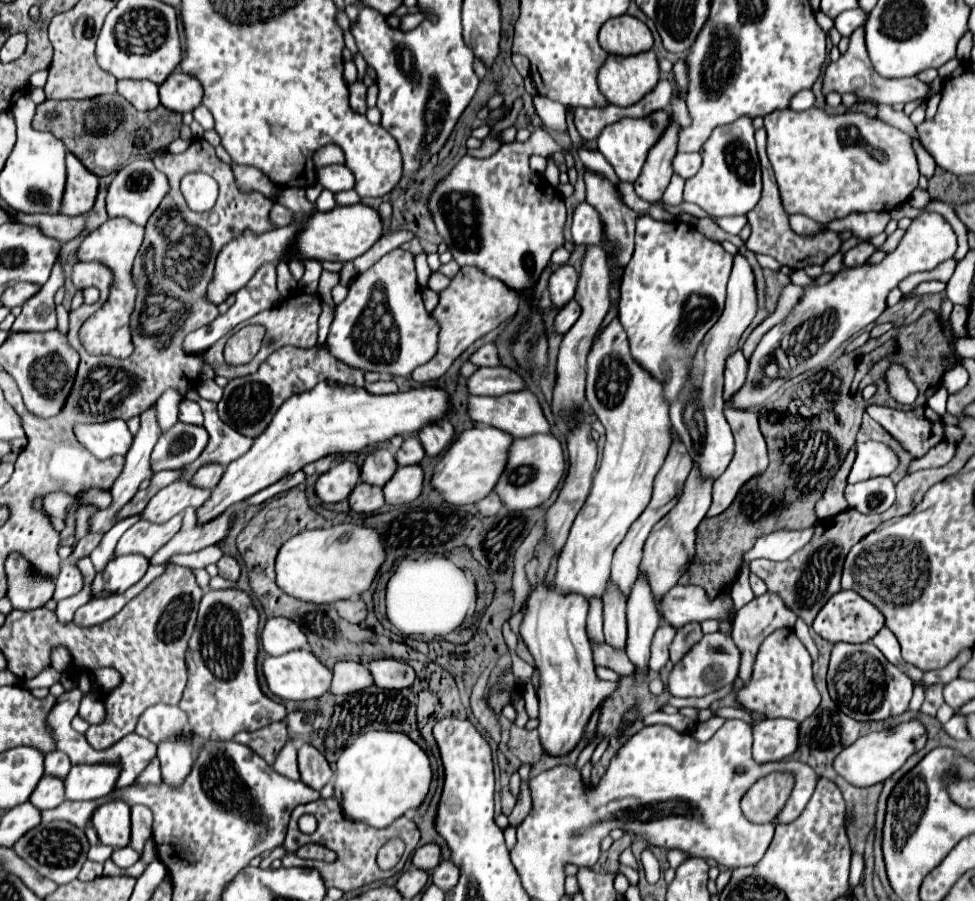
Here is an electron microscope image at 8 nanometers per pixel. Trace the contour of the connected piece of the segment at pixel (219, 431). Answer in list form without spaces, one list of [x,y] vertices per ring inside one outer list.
[[[191,388],[185,394],[185,398],[193,400],[193,402],[197,402],[201,406],[203,416],[205,416],[205,424],[203,426],[209,432],[209,444],[205,446],[205,450],[201,452],[201,456],[193,464],[189,464],[187,468],[183,468],[183,480],[191,480],[191,476],[203,464],[217,462],[217,464],[227,466],[229,462],[233,462],[235,458],[243,456],[251,448],[253,438],[247,438],[247,436],[239,434],[237,430],[233,430],[231,426],[227,426],[225,422],[219,420],[219,416],[217,416],[217,404],[215,402],[209,402],[209,400],[201,398],[195,388]]]

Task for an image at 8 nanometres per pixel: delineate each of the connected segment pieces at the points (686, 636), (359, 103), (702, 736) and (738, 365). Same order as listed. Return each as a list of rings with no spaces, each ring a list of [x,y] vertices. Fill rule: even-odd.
[[[689,622],[683,628],[679,628],[675,638],[673,638],[673,642],[671,642],[671,646],[669,646],[671,662],[677,664],[687,654],[687,650],[693,648],[701,638],[703,638],[703,632],[701,632],[699,622]]]
[[[355,81],[349,86],[349,103],[353,111],[360,114],[366,113],[366,92],[367,86],[363,82]]]
[[[713,716],[713,718],[709,718],[707,722],[697,724],[697,726],[691,730],[691,736],[693,736],[697,742],[707,742],[707,740],[723,726],[723,722],[725,722],[725,718]]]
[[[739,350],[727,360],[727,368],[725,368],[725,404],[731,404],[733,392],[739,392],[739,388],[745,384],[745,378],[747,378],[747,360],[745,360],[743,352]]]

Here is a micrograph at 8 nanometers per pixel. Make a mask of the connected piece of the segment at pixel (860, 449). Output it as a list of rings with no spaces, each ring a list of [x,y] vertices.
[[[861,442],[855,446],[857,458],[849,474],[849,482],[857,484],[877,476],[889,476],[897,466],[899,458],[893,448],[881,442]]]

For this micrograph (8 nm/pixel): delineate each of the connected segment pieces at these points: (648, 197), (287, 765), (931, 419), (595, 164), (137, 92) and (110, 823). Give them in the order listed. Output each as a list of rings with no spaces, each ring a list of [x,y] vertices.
[[[671,120],[669,126],[671,128],[665,130],[663,138],[655,144],[655,148],[651,148],[647,162],[643,166],[643,172],[635,180],[635,192],[645,202],[661,200],[661,196],[663,196],[671,176],[673,176],[671,160],[677,152],[679,124],[675,124],[675,120]]]
[[[287,744],[279,752],[273,768],[275,768],[275,772],[279,772],[281,776],[287,776],[289,780],[301,780],[299,770],[297,770],[297,750],[293,744]]]
[[[871,404],[867,408],[869,416],[877,420],[887,432],[901,442],[903,448],[921,456],[931,450],[931,446],[945,440],[943,420],[929,406],[917,406],[907,412]]]
[[[579,150],[578,156],[586,168],[601,172],[611,180],[611,182],[619,184],[620,180],[613,167],[605,160],[599,151]]]
[[[119,80],[117,92],[137,110],[155,110],[159,106],[159,86],[149,80]]]
[[[111,800],[111,804],[101,804],[91,816],[91,824],[97,830],[99,840],[113,848],[127,846],[131,838],[129,814],[129,804],[123,800]]]

